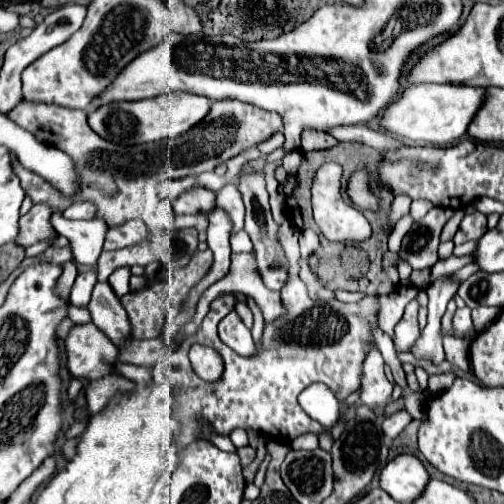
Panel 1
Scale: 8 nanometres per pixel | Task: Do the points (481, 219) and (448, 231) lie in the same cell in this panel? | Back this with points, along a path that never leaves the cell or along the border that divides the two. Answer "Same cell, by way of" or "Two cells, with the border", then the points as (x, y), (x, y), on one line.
Two cells, with the border (452, 240), (454, 238), (454, 235), (457, 233), (458, 227), (461, 225), (462, 219), (465, 217), (466, 213)

